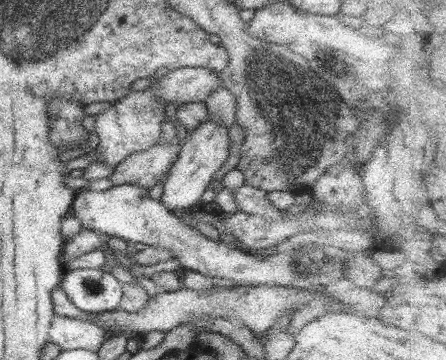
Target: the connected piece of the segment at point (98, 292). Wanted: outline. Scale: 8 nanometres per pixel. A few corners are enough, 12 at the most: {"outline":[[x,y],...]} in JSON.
{"outline":[[101,268],[65,270],[60,288],[92,315],[118,310],[121,282]]}

